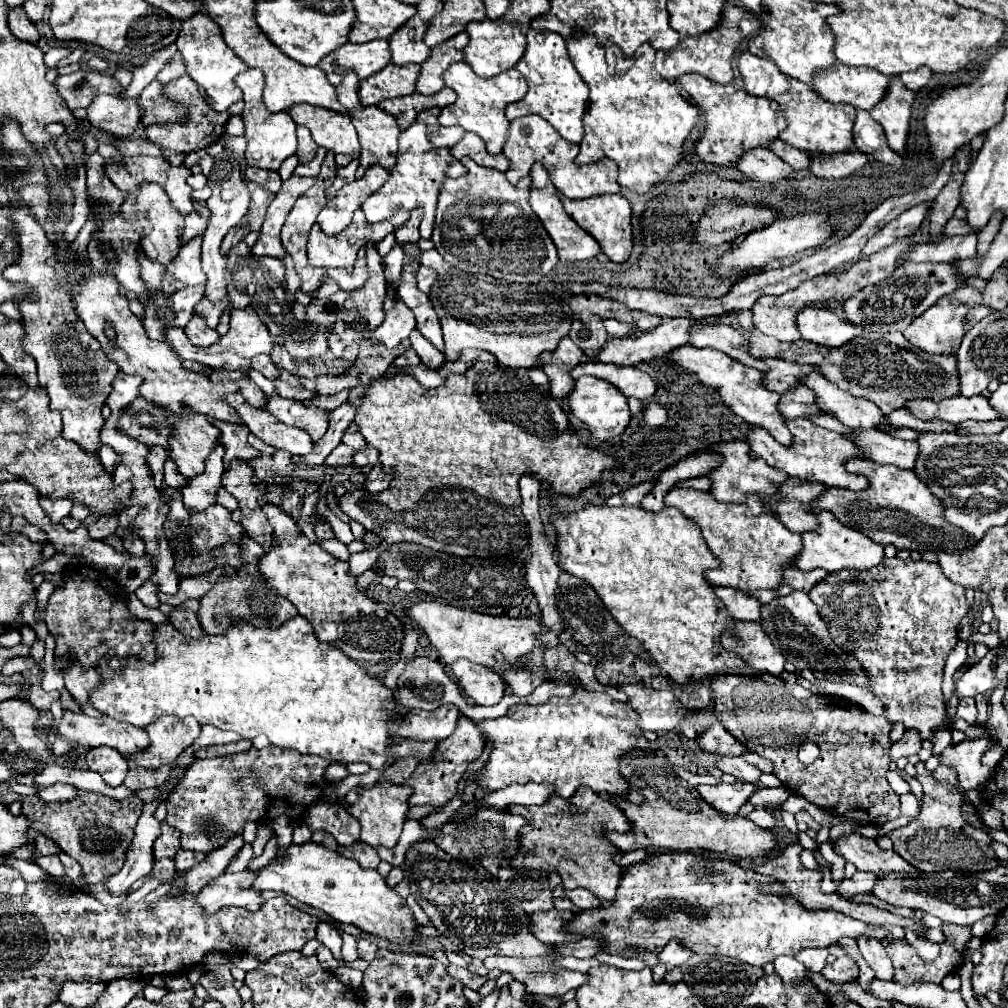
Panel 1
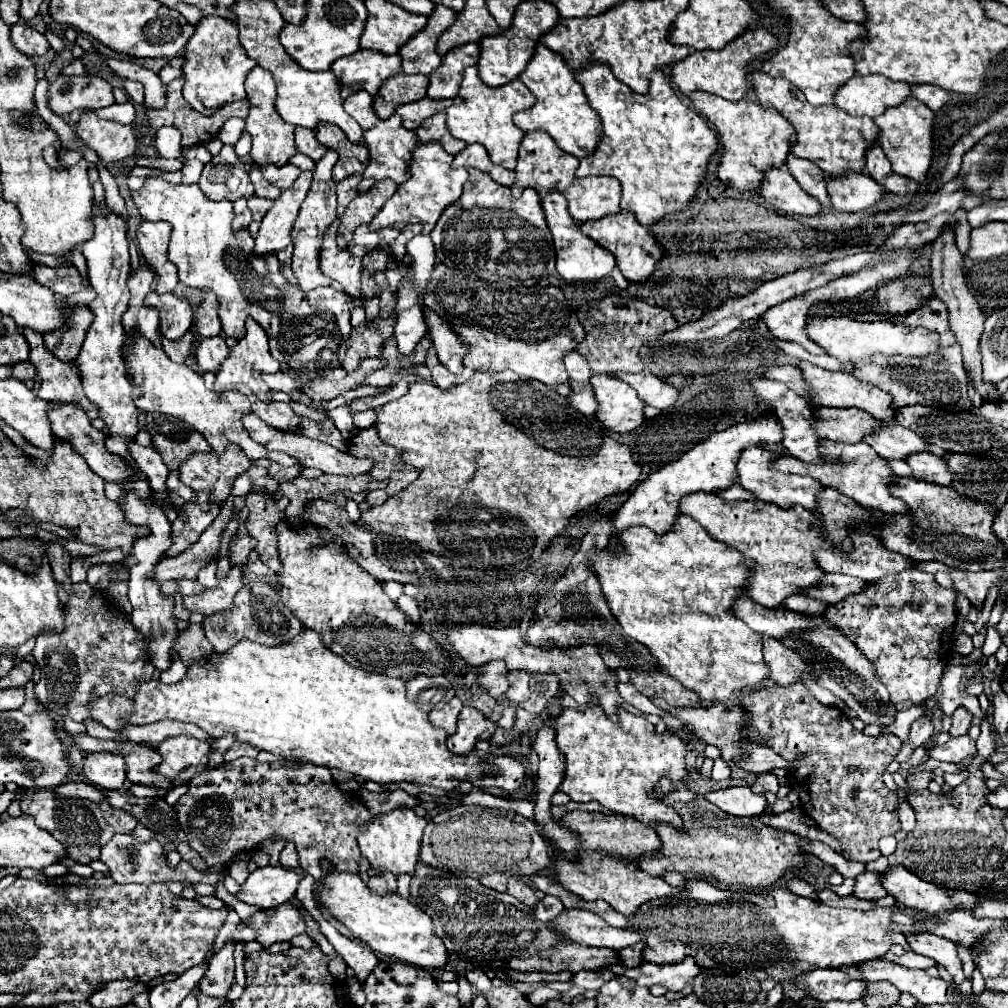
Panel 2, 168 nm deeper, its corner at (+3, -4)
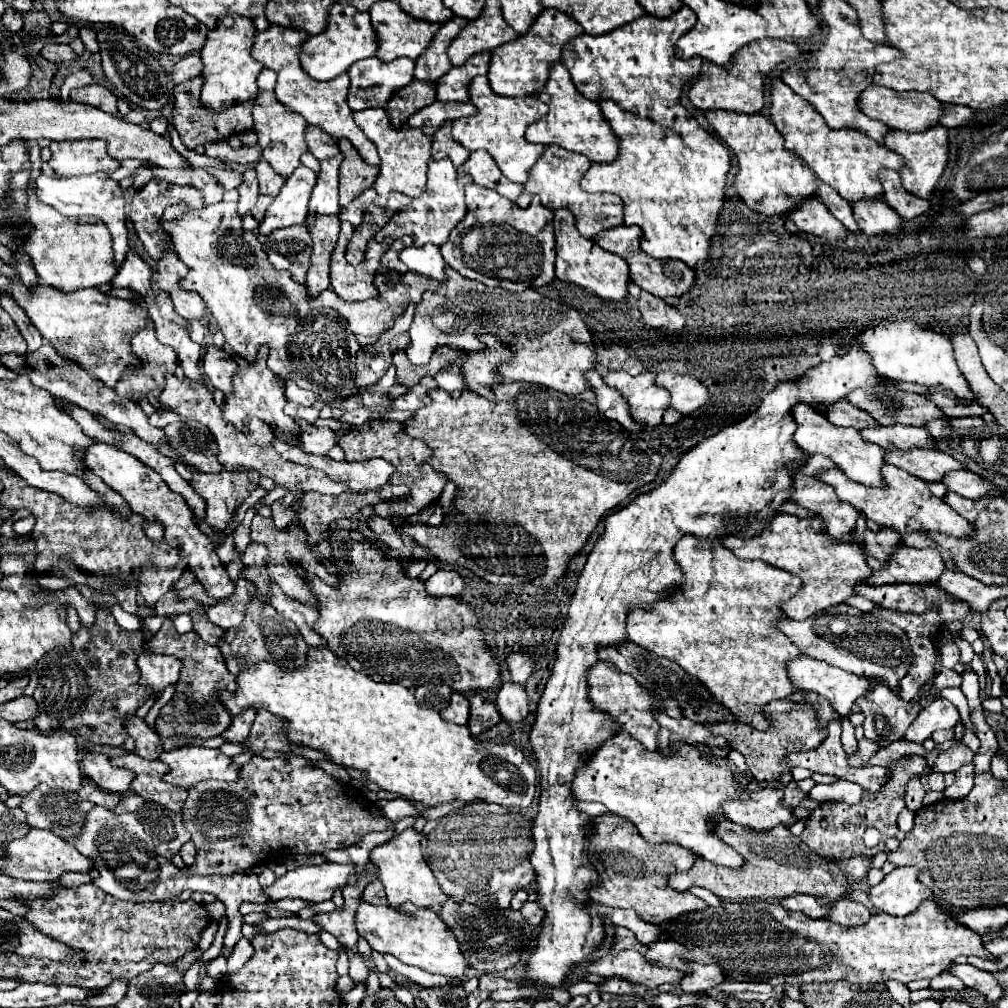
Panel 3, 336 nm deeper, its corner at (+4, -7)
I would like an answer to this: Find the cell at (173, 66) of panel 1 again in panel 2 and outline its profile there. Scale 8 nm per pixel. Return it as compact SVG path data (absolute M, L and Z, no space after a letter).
M175 56L173 60L169 60L169 62L161 68L159 78L161 78L161 82L163 82L163 84L169 84L171 80L179 78L181 74L183 74L183 72L181 72L181 58L179 58L179 56Z

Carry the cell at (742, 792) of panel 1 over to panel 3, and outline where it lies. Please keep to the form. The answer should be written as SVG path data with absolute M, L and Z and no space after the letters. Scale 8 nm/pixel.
M762 789L758 793L750 793L748 801L730 799L724 803L724 815L742 825L756 831L768 831L776 825L792 825L798 817L792 815L790 807L780 805L782 789Z

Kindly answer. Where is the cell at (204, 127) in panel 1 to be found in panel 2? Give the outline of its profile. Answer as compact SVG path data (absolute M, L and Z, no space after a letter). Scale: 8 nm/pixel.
M177 78L173 80L171 84L165 86L165 108L145 108L145 114L147 114L147 128L153 136L157 136L157 130L163 128L163 126L175 126L181 134L183 134L183 148L191 148L191 146L197 146L197 144L205 144L209 142L211 138L217 136L219 132L219 126L229 120L231 116L239 116L239 118L247 118L247 108L249 108L249 102L247 100L239 100L237 102L237 112L233 110L233 106L227 106L227 110L223 112L215 112L213 116L203 116L199 114L195 108L189 106L189 102L185 102L183 94L181 94L181 88L183 88L183 78Z

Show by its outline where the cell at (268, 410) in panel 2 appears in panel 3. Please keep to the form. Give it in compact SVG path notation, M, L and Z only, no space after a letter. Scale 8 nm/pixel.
M310 427L308 431L304 431L300 437L300 447L306 451L306 453L312 453L312 455L326 455L336 443L338 443L338 437L332 429L328 427Z

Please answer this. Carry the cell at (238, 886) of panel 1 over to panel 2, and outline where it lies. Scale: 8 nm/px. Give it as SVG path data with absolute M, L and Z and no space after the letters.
M265 866L251 872L235 896L245 904L269 910L293 900L299 880L301 876L287 872L281 866Z

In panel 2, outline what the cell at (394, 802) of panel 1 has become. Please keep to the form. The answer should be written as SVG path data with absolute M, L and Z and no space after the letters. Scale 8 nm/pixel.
M401 806L395 808L387 814L377 814L369 822L361 824L361 830L357 834L359 850L361 854L371 862L373 868L383 868L383 872L393 872L397 874L413 874L415 864L419 860L419 850L421 850L421 836L427 826L425 818L419 818L411 808Z

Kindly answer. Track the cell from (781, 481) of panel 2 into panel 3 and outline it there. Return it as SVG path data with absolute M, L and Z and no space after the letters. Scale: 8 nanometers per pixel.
M810 455L810 459L798 467L798 473L794 477L794 487L796 487L796 493L794 493L794 503L810 509L814 515L820 515L826 523L826 533L832 537L844 537L844 535L852 535L854 527L856 527L856 509L846 503L846 501L840 501L838 495L834 493L834 489L828 485L828 483L822 483L818 479L818 475L822 471L828 471L828 469L836 469L832 465L832 461L828 461L828 457L820 457L820 455Z

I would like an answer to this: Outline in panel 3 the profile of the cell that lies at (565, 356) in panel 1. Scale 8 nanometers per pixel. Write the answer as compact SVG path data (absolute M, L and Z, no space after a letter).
M588 371L584 373L584 377L592 385L592 391L596 393L596 405L608 419L628 425L628 431L634 433L636 429L642 431L646 427L646 425L636 425L636 421L632 421L632 413L628 413L628 401L624 401L624 397L620 397L620 393L616 393L610 385L604 385L602 377L596 371Z

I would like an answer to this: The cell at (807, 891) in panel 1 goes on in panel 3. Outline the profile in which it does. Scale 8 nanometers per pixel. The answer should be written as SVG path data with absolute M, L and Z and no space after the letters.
M968 963L966 965L952 965L952 971L970 989L976 989L980 995L984 995L988 1005L996 1005L996 999L1000 999L1004 995L1004 989L994 979L994 975L988 973L988 971L980 971L980 969L976 969L976 967L968 965Z

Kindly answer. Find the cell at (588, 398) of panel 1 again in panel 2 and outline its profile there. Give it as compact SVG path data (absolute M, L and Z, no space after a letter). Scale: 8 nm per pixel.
M595 374L591 376L591 388L599 402L595 418L607 432L631 432L645 422L645 404L629 384L609 374Z

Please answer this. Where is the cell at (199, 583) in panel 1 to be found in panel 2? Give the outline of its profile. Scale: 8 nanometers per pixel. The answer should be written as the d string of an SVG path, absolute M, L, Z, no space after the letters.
M233 566L233 570L219 580L219 584L215 588L205 588L201 594L197 596L185 596L183 604L187 610L191 612L199 612L199 614L213 614L213 612L221 612L225 608L231 608L233 604L233 596L237 594L237 590L243 586L241 582L241 568Z

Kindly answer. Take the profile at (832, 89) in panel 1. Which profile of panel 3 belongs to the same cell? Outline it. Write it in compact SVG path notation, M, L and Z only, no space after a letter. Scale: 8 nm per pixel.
M870 85L862 95L860 95L860 109L882 123L886 123L890 129L900 129L904 133L922 133L928 129L928 125L940 125L942 119L942 101L932 97L930 93L920 93L920 91L908 91L908 93L898 93L888 87L880 85Z

